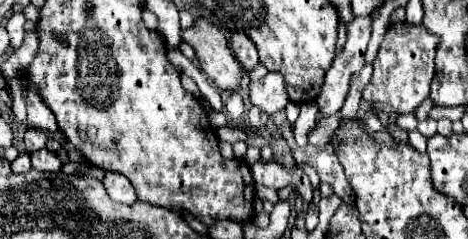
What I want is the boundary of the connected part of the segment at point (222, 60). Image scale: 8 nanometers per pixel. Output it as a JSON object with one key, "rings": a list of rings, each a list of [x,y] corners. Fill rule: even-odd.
{"rings":[[[198,17],[192,27],[182,29],[182,39],[192,45],[200,61],[200,71],[224,91],[238,89],[242,67],[236,63],[224,33],[208,19]]]}

